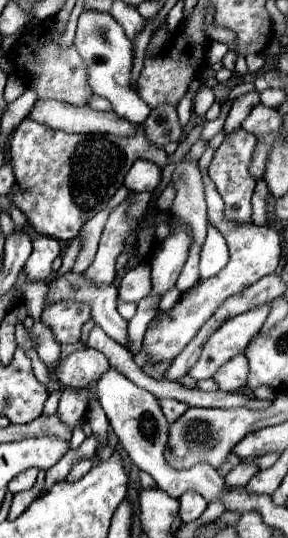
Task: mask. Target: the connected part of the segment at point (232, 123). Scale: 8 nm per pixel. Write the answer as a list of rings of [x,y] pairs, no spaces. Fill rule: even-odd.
[[[251,90],[251,92],[245,92],[243,96],[239,96],[231,110],[229,110],[229,116],[225,120],[225,132],[229,134],[229,130],[235,130],[241,126],[241,122],[247,118],[249,110],[253,110],[253,106],[259,104],[259,92],[257,90]]]

